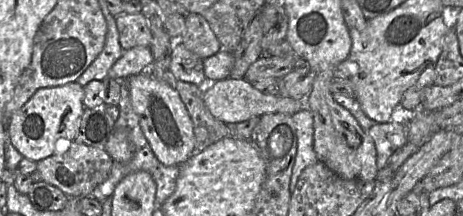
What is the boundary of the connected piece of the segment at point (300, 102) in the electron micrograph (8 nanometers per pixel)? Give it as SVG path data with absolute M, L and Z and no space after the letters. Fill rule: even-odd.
M226 78L211 82L203 92L204 102L210 113L218 120L229 123L238 123L253 117L260 117L269 113L282 113L293 116L301 110L309 110L308 95L301 99L282 97L279 95L264 94L255 89L250 82L243 79Z

